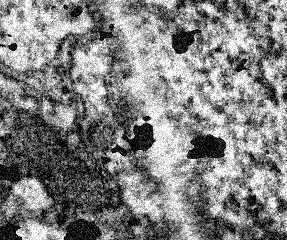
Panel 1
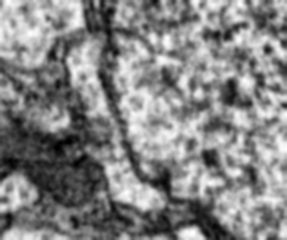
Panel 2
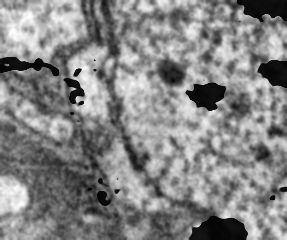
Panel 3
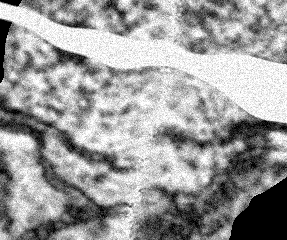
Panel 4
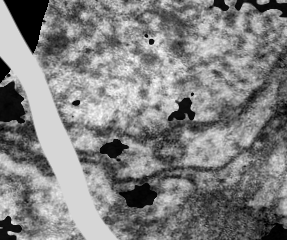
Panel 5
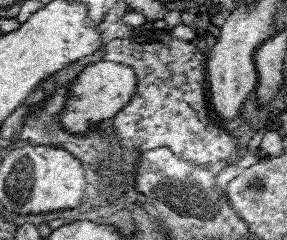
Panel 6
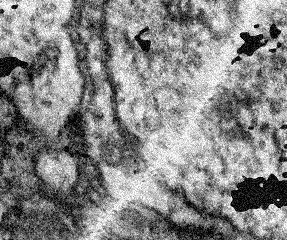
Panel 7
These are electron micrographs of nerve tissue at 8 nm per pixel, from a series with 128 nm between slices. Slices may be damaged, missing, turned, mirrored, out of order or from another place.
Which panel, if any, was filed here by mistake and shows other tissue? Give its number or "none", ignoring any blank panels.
6

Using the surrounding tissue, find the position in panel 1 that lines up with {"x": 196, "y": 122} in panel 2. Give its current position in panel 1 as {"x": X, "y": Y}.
{"x": 192, "y": 113}

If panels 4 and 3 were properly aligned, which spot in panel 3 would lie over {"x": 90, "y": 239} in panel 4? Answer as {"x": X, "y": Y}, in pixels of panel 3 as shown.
{"x": 36, "y": 126}

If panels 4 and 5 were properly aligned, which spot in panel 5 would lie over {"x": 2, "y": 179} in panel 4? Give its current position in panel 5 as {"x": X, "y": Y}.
{"x": 9, "y": 207}

